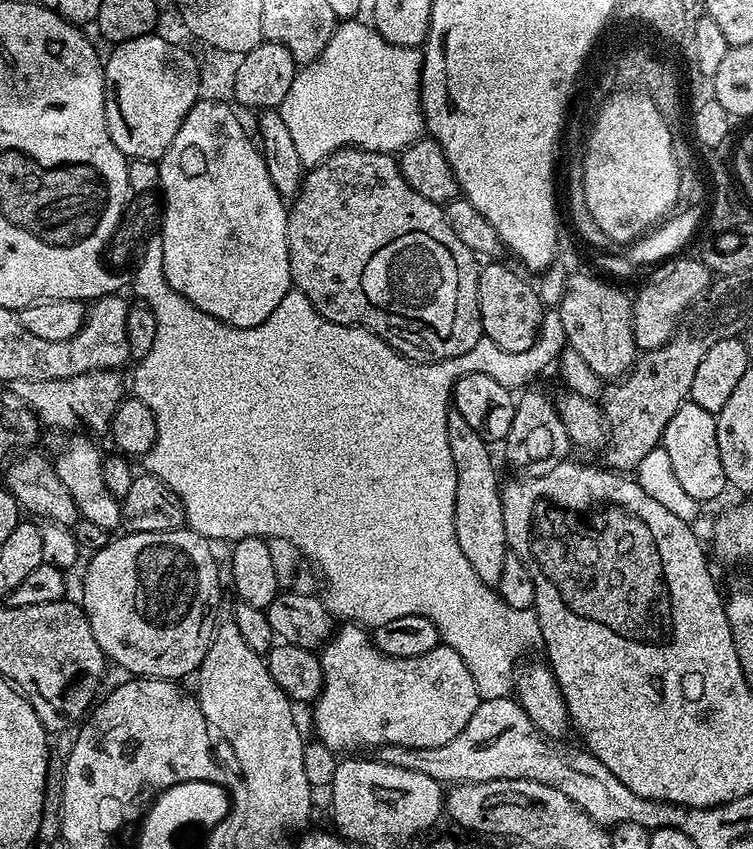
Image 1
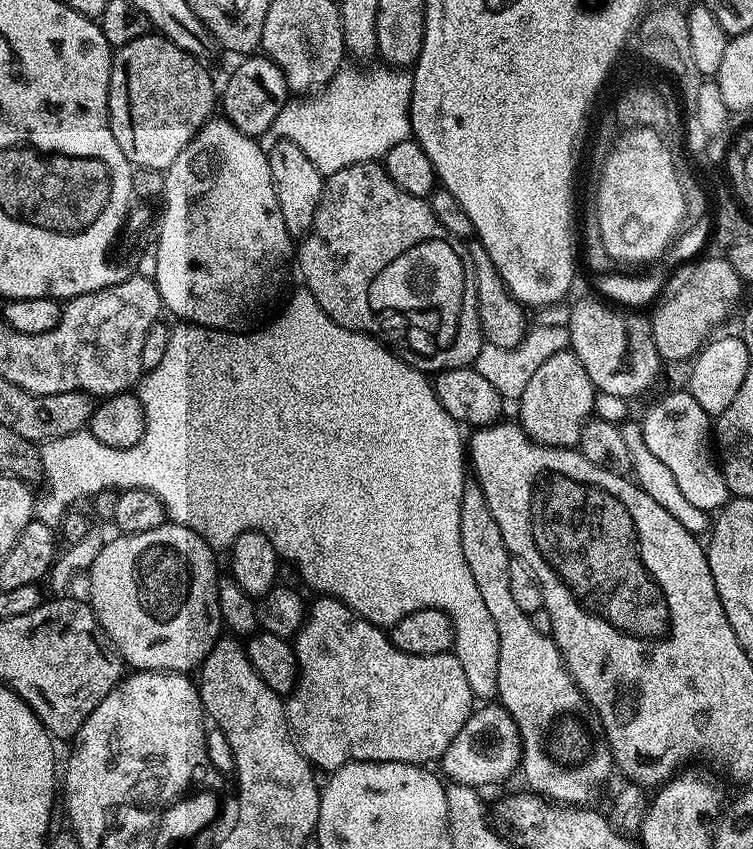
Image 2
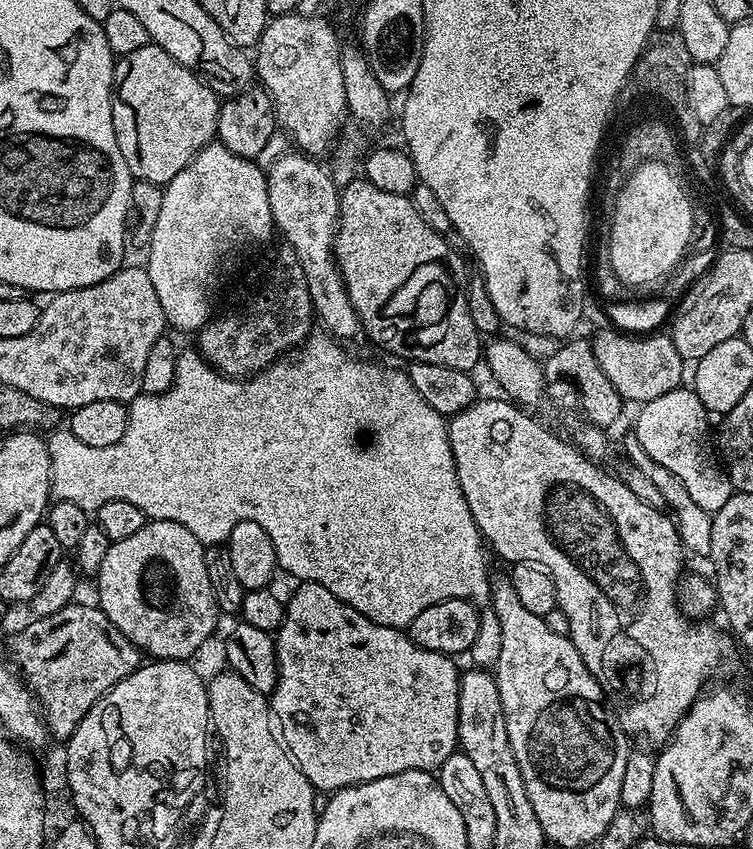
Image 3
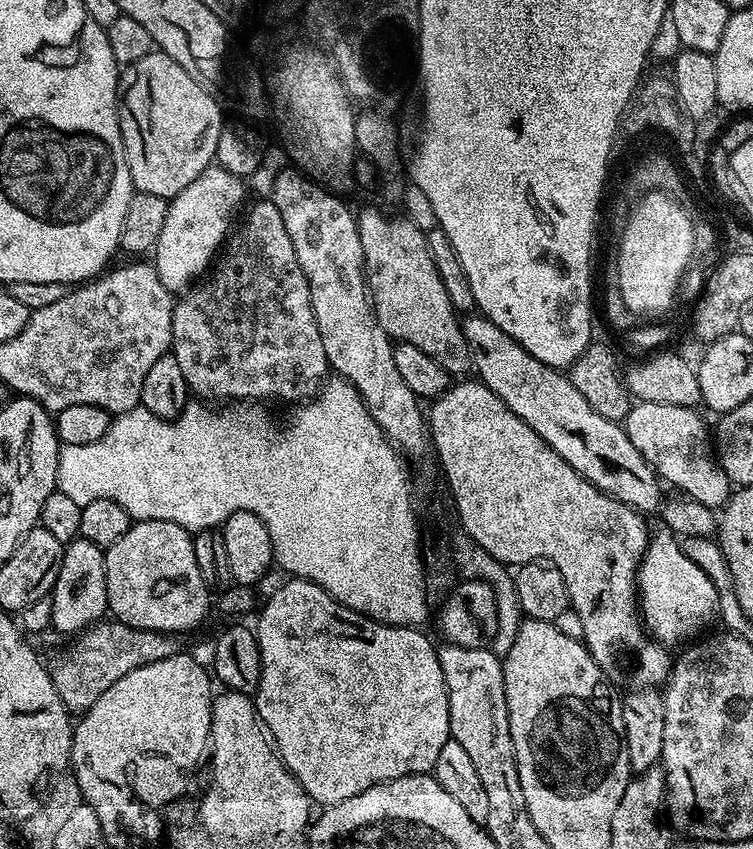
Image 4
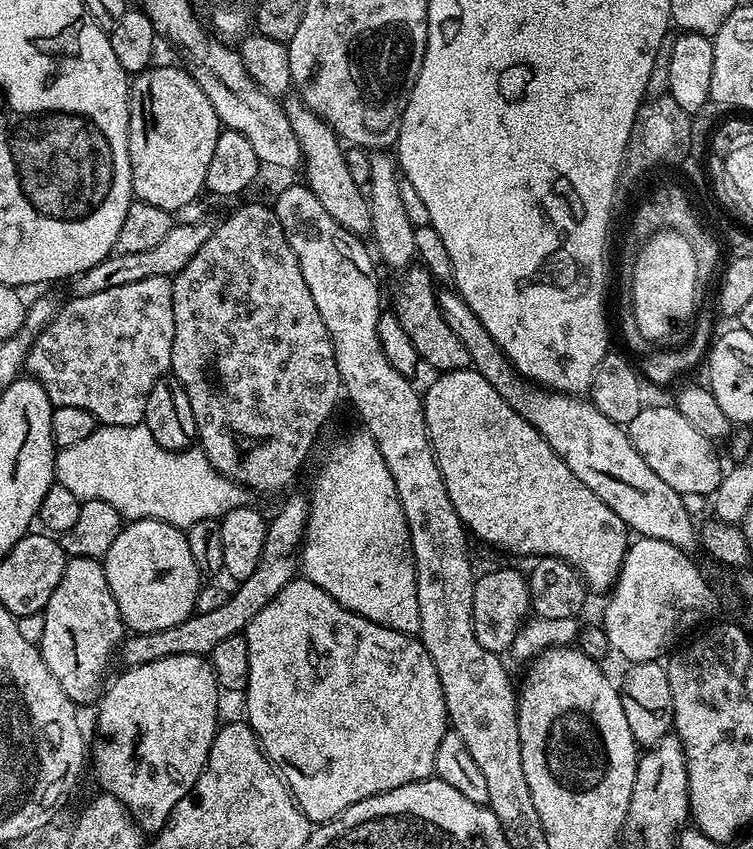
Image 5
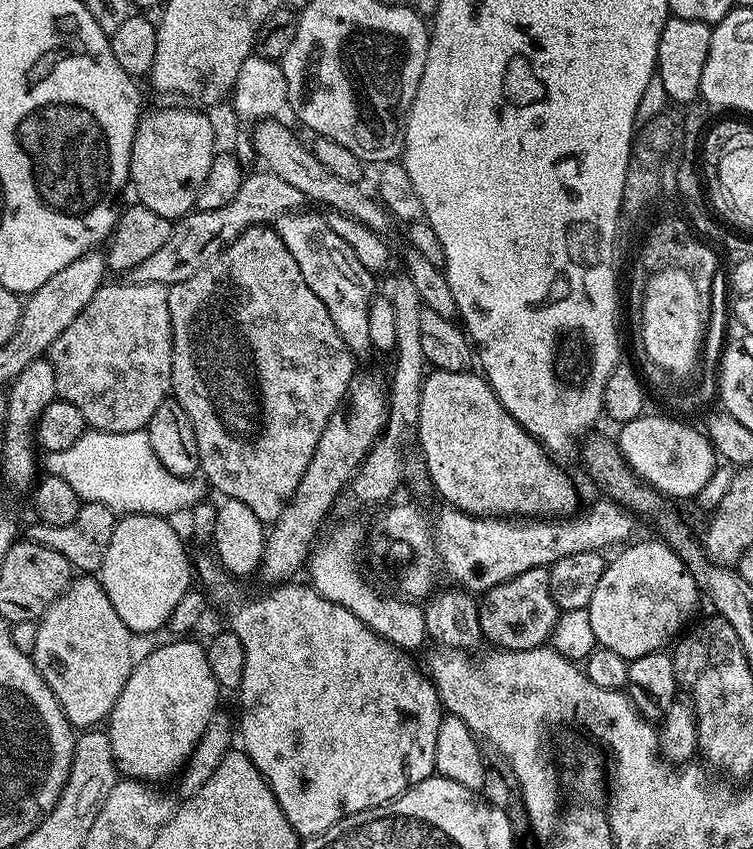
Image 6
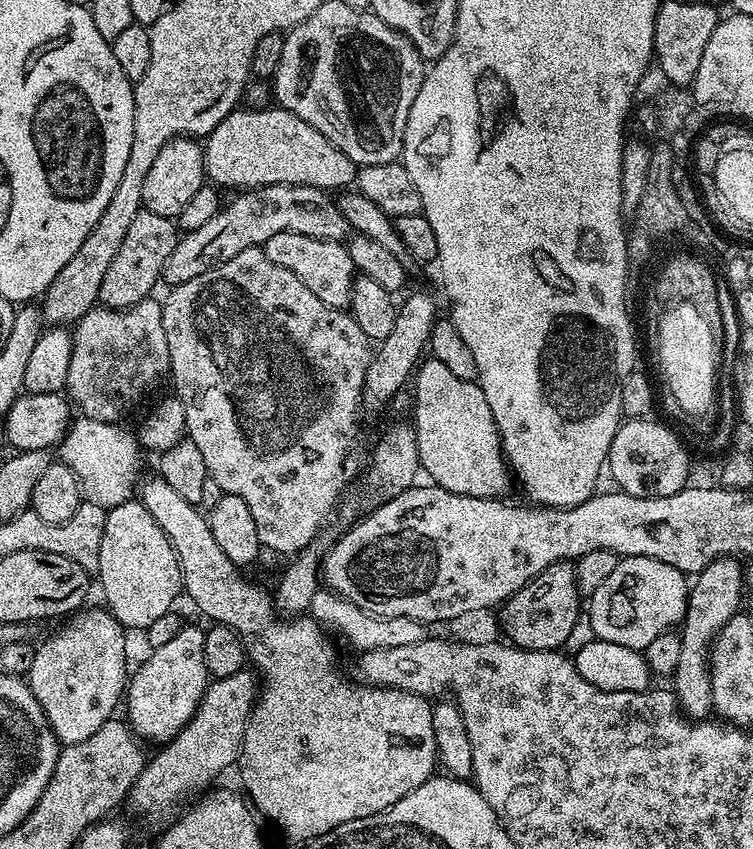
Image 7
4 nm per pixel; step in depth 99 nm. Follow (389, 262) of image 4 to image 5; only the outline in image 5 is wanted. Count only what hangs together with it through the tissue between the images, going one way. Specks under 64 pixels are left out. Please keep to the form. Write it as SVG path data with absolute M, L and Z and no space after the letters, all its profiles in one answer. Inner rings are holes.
M412 266L403 273L400 285L396 288L396 297L390 304L391 311L396 313L398 322L406 334L410 334L410 342L414 342L414 350L420 355L425 365L436 368L437 373L457 372L469 367L472 363L470 354L466 354L466 346L458 342L458 337L450 331L450 326L442 318L438 310L436 294L437 285L432 275L423 266Z

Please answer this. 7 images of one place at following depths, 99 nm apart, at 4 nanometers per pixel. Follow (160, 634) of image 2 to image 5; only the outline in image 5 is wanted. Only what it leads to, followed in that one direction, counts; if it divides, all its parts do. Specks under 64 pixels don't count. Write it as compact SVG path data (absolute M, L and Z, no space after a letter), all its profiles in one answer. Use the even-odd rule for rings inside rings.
M161 520L125 523L102 563L125 629L133 633L166 630L196 612L202 577L190 554L187 535L173 524Z

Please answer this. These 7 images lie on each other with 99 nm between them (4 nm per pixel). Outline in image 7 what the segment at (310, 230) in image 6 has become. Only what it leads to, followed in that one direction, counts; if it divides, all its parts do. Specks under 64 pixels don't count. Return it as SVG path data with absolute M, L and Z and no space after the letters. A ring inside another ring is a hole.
M283 232L274 234L274 238L266 238L263 244L266 258L278 266L286 266L314 294L314 298L322 298L326 306L347 309L352 302L352 282L358 273L354 262L350 258L347 247L339 240L323 240L322 238L310 238L306 234L294 234Z

